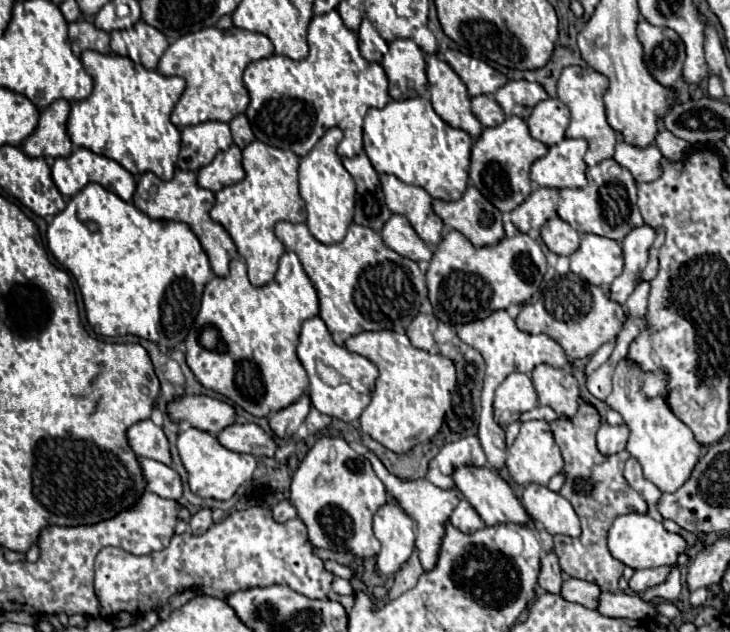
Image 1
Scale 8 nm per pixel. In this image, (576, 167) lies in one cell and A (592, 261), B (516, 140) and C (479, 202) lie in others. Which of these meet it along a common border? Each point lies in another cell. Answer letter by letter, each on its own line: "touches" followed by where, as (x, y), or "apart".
A: apart
B: touches (533, 163)
C: apart

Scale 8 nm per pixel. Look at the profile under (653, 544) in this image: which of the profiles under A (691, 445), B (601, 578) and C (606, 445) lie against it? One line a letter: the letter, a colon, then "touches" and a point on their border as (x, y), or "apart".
A: apart
B: touches (608, 531)
C: apart

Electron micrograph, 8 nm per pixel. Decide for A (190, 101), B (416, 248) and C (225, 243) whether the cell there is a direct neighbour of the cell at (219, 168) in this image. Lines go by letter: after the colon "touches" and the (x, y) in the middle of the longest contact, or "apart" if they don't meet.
A: apart
B: apart
C: touches (201, 186)

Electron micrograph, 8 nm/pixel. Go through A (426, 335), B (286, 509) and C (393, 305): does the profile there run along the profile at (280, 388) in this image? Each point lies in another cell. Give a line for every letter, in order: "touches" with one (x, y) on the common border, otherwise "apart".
A: apart
B: apart
C: touches (307, 277)

